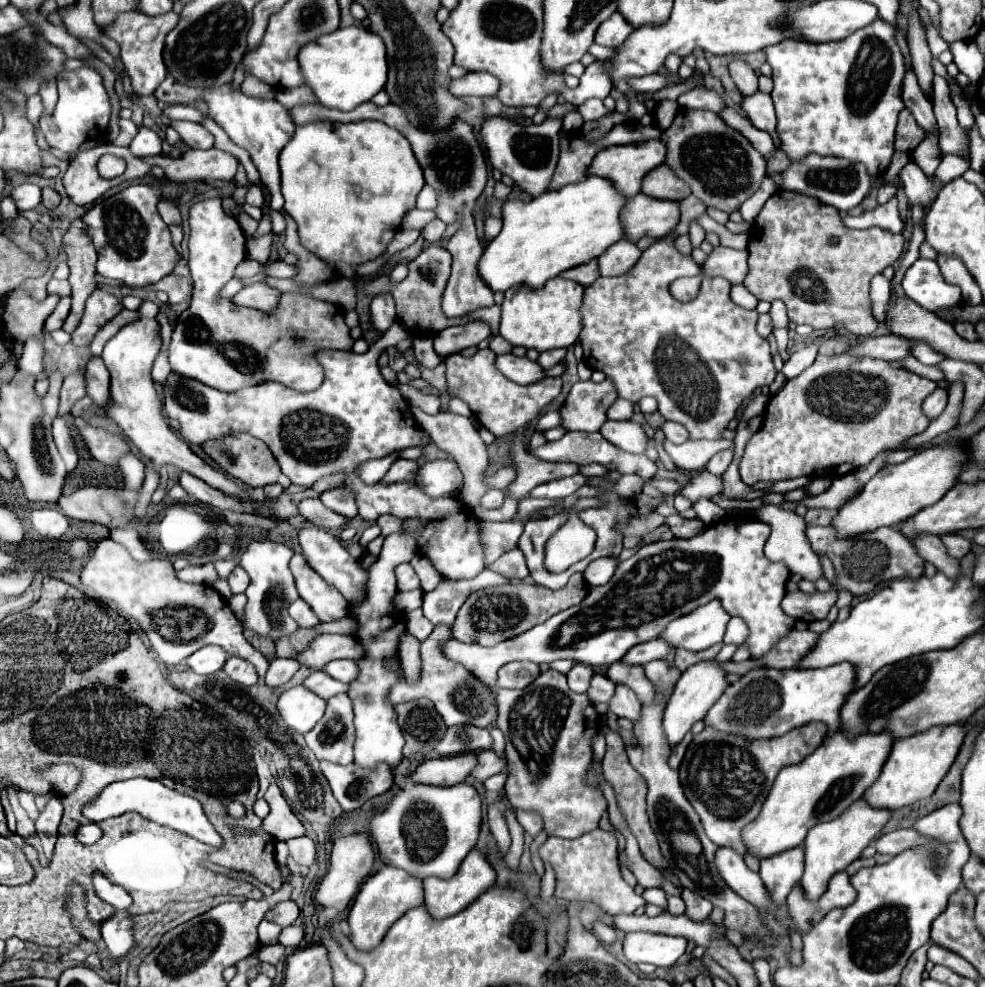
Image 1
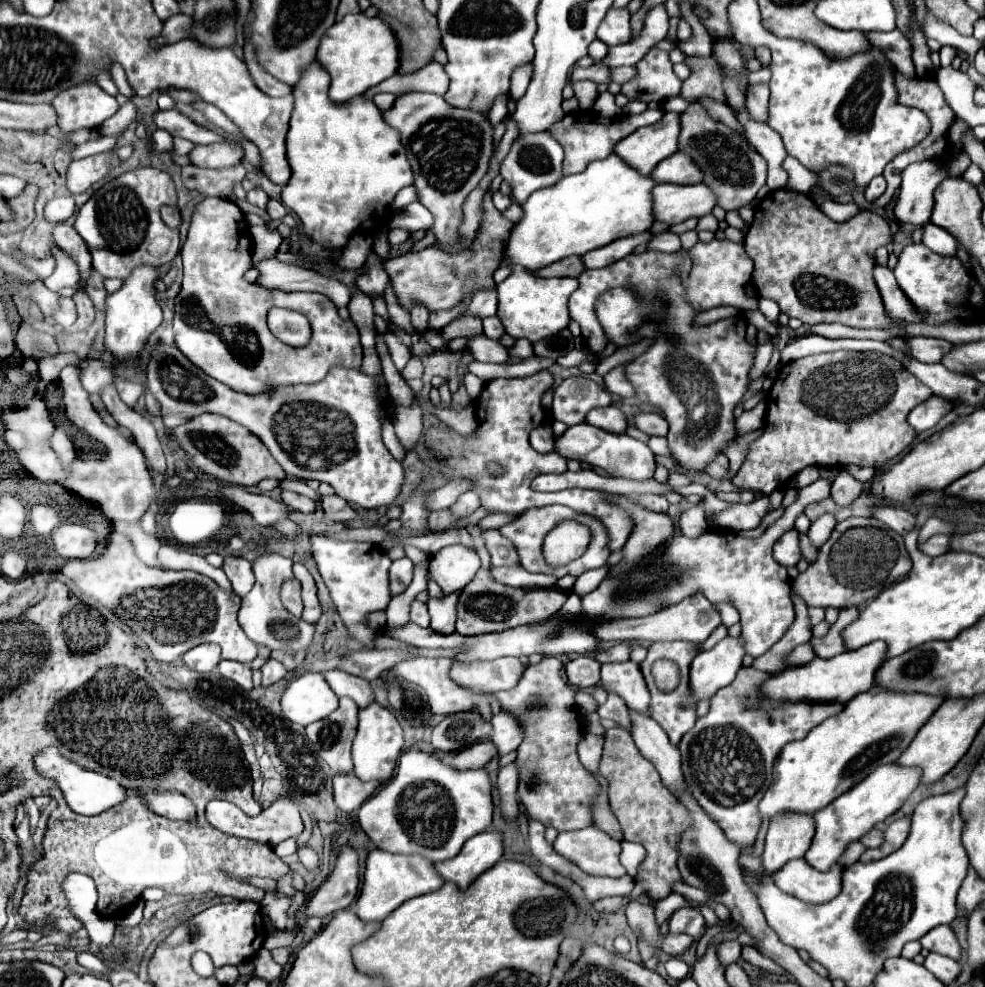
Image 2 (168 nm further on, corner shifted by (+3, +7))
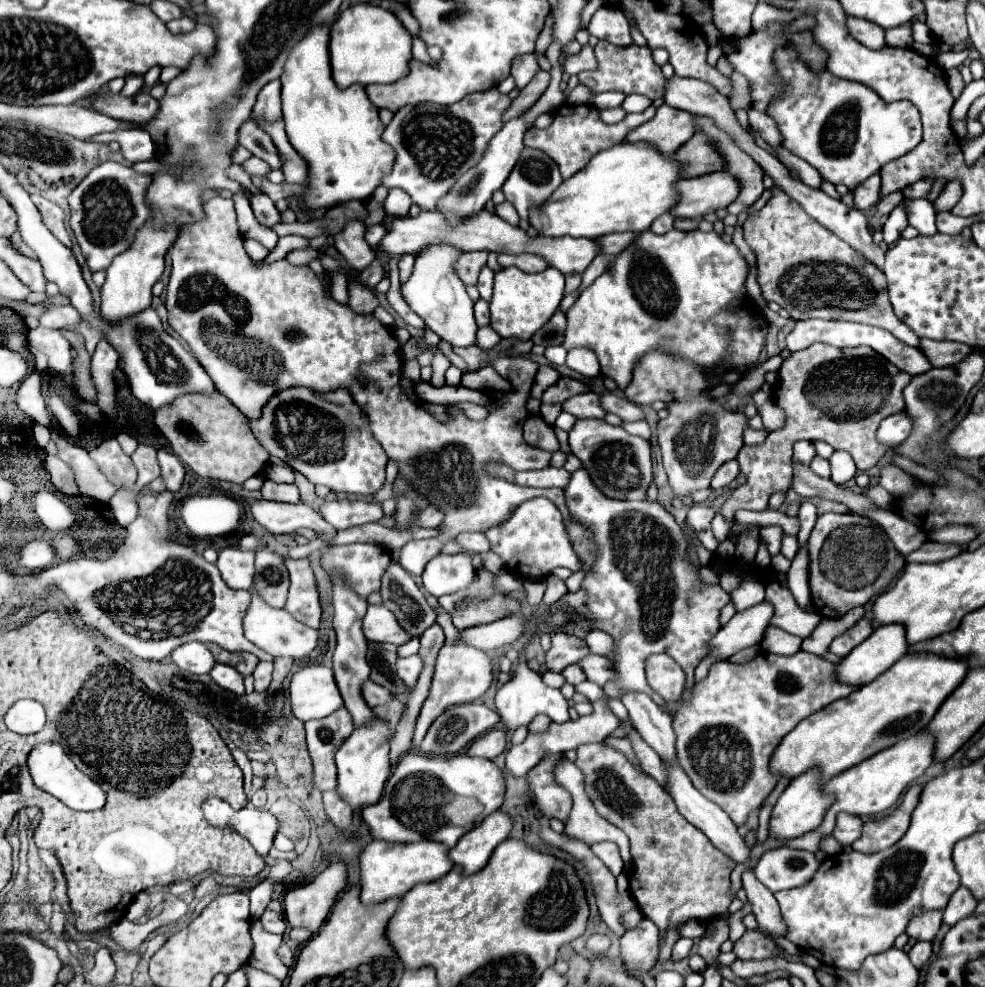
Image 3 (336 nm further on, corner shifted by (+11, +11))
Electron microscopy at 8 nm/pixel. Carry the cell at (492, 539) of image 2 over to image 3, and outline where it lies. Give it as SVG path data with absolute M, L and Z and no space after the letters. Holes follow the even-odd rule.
M463 532L463 534L457 536L457 542L469 552L483 554L483 552L491 550L491 544L489 544L489 540L483 532Z

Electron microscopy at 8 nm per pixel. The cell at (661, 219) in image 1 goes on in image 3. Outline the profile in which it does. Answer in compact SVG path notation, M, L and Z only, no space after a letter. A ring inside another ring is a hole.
M711 172L677 182L679 202L669 210L675 218L701 218L707 212L725 208L737 198L739 184L729 172Z

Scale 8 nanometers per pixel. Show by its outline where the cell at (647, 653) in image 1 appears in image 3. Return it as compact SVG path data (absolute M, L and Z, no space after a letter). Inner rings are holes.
M555 632L551 636L551 650L547 652L545 666L547 666L547 670L561 672L565 666L583 660L587 654L589 654L589 648L587 648L585 640L567 636L563 632Z

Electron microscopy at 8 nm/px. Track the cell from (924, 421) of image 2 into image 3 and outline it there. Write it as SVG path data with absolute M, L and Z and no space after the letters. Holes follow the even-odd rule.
M899 412L899 414L893 414L893 416L889 416L881 422L881 426L877 430L877 438L883 444L895 448L895 446L903 444L909 438L911 430L913 430L911 416L907 412Z

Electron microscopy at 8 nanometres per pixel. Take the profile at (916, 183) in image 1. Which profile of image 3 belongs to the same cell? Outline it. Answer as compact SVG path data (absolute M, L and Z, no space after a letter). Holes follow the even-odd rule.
M903 198L889 214L885 226L883 226L883 240L887 244L893 244L895 240L901 238L901 232L909 226L907 222L907 214L905 214L905 204L907 204L907 198Z

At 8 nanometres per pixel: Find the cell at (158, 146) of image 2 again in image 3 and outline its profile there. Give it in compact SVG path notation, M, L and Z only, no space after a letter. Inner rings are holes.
M133 128L133 130L119 130L119 132L101 133L93 136L91 141L110 143L119 142L121 154L125 156L127 162L135 164L139 160L151 160L155 158L157 146L153 138L149 136L147 130L143 128Z

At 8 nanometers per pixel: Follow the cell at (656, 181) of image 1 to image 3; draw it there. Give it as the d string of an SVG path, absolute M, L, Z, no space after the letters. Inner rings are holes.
M697 132L693 134L693 138L689 142L685 142L673 154L673 158L681 164L685 178L695 178L695 176L703 176L709 172L717 172L725 166L725 162L721 160L717 150L709 142L709 138L705 134L697 134Z

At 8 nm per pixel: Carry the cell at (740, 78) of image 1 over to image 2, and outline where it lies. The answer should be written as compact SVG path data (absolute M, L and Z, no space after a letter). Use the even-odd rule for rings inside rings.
M757 84L757 86L749 88L749 92L747 92L747 108L749 108L749 114L755 120L767 122L767 116L769 116L767 100L769 100L769 86L767 84Z

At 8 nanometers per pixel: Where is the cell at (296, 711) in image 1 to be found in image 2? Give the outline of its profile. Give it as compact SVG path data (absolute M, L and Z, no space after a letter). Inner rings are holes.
M301 674L289 682L281 696L281 708L291 722L309 726L335 712L339 698L321 674Z

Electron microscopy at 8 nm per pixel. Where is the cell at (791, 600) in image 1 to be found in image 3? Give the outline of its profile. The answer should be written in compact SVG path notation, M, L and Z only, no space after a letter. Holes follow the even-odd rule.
M827 512L817 518L809 536L809 558L811 604L823 618L841 618L851 608L867 604L875 594L887 590L907 564L877 522L867 520L865 524L865 516L851 512Z

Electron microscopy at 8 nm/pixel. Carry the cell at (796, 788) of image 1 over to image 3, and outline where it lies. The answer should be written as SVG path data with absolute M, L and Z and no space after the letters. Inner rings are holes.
M903 656L873 682L801 720L773 752L769 770L791 782L817 768L821 784L827 784L837 774L861 764L861 760L921 732L931 722L943 700L961 684L967 670L969 668L965 668L961 660Z

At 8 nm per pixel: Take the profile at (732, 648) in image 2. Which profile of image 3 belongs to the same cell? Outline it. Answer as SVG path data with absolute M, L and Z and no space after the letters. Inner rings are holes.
M761 602L747 608L745 612L737 612L729 620L729 624L725 624L713 636L713 640L709 640L707 658L727 660L739 650L759 644L765 634L765 628L769 626L771 616L773 616L773 606L769 602Z

